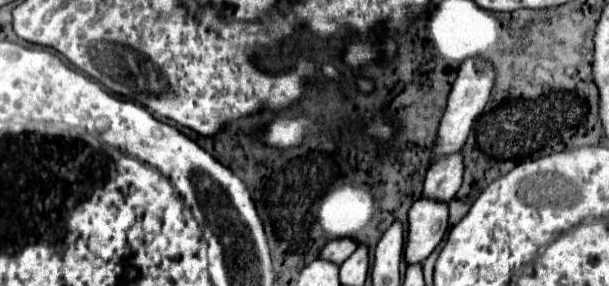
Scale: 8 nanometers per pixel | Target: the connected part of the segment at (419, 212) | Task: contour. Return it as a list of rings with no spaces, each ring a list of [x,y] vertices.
[[[420,197],[408,211],[408,225],[404,257],[406,263],[420,263],[434,251],[448,229],[448,205]]]

